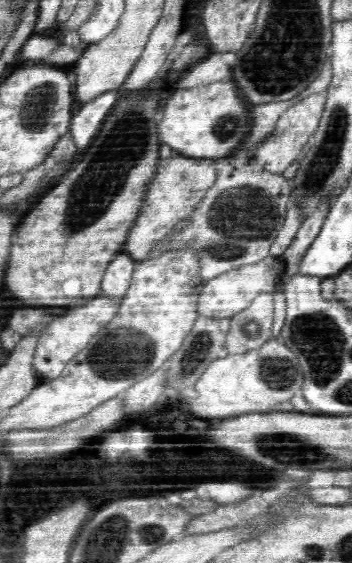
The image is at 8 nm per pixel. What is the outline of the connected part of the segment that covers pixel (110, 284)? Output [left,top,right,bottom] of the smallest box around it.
[101,252,136,301]

